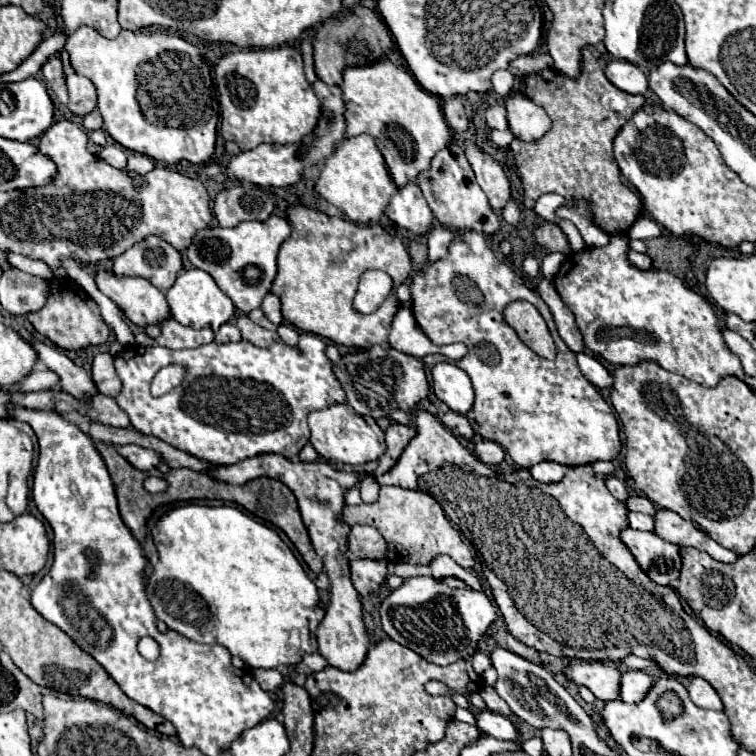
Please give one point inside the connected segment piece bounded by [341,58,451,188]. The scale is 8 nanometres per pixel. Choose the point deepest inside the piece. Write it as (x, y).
(383, 100)

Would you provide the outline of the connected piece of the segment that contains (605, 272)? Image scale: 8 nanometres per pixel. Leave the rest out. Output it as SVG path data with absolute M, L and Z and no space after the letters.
M611 236L611 242L603 248L585 248L583 252L569 254L559 274L553 278L555 290L559 292L563 304L575 316L585 346L615 366L635 366L643 360L655 360L665 370L681 374L701 386L715 386L723 376L743 380L745 374L741 362L727 350L711 304L703 296L685 288L683 282L669 272L637 270L629 264L627 250L627 236Z

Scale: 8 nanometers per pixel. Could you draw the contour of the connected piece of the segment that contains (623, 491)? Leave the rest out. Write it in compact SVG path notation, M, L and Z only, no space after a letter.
M609 476L607 480L605 480L605 484L607 484L607 488L609 488L609 492L619 500L619 502L627 502L627 498L629 498L629 492L627 492L627 488L625 488L625 484L623 482L619 482L615 476Z

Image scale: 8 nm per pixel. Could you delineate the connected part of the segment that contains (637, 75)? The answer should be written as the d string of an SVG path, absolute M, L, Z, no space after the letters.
M613 60L605 68L605 76L613 86L627 94L645 94L647 92L647 76L631 62Z

